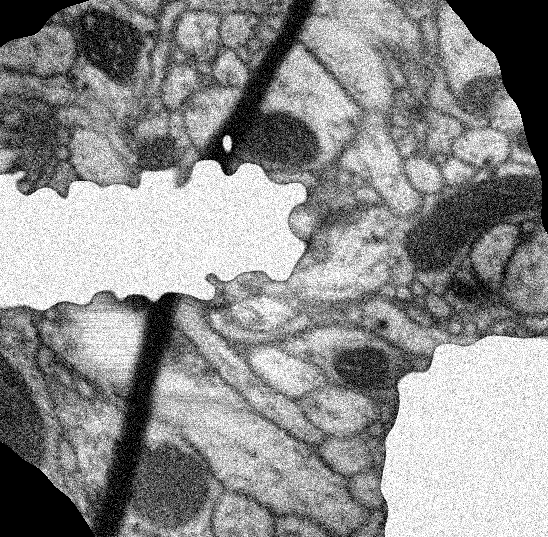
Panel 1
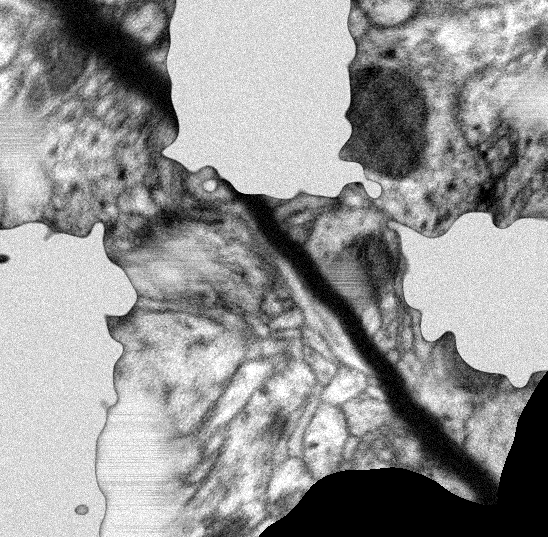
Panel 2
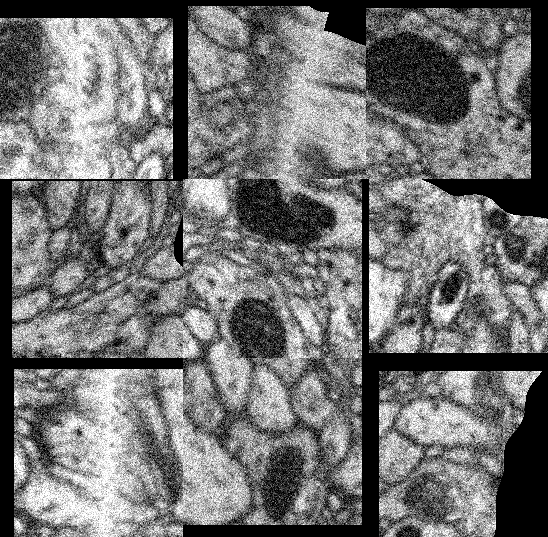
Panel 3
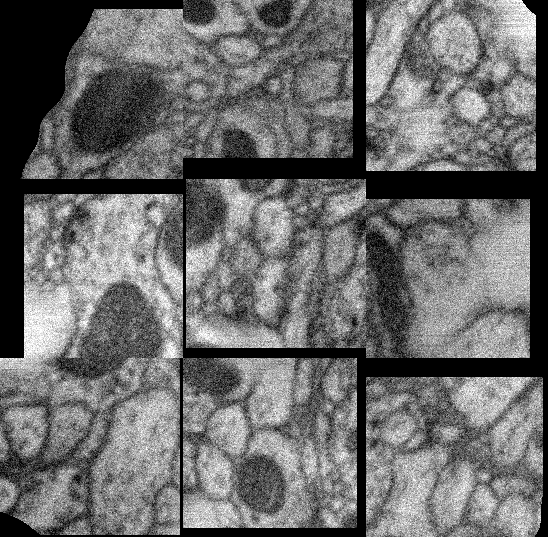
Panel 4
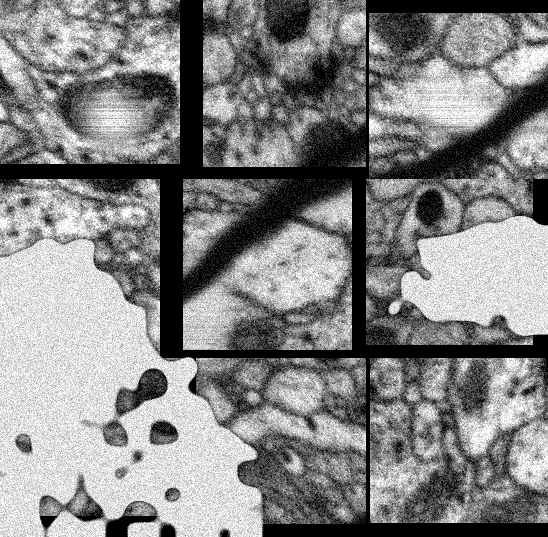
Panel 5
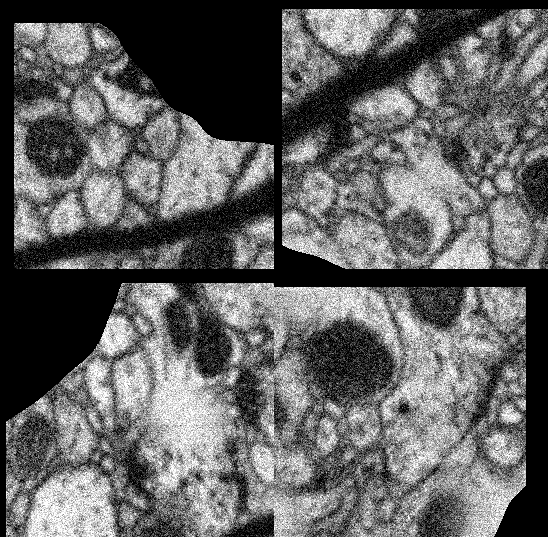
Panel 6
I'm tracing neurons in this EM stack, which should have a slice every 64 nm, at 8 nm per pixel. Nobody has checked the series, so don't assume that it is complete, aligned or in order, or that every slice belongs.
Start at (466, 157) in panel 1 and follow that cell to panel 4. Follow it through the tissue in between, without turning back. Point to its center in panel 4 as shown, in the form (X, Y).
(515, 519)

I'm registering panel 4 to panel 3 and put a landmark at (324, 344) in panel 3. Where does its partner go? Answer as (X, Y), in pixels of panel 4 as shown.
(314, 442)

